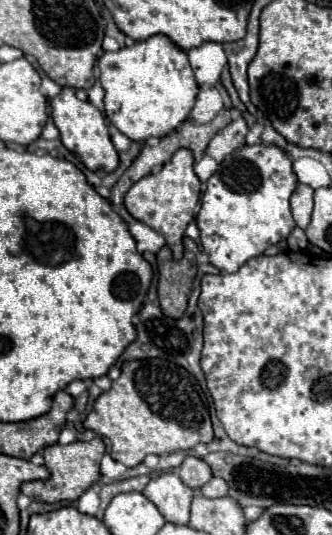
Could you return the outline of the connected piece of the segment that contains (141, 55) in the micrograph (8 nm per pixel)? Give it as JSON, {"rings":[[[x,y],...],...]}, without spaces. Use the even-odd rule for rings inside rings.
{"rings":[[[152,35],[120,51],[106,51],[98,59],[100,83],[104,87],[104,113],[109,123],[132,141],[164,137],[184,123],[194,107],[198,83],[190,69],[186,51],[174,45],[166,35]]]}

